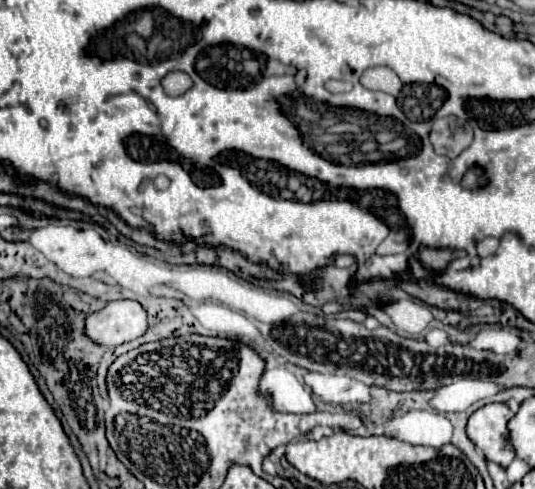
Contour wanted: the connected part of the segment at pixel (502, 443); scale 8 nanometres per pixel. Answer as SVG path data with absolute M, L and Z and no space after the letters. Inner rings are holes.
M500 402L486 404L470 414L466 424L468 438L484 452L484 456L500 466L508 466L514 460L512 444L508 444L508 420L514 412Z

